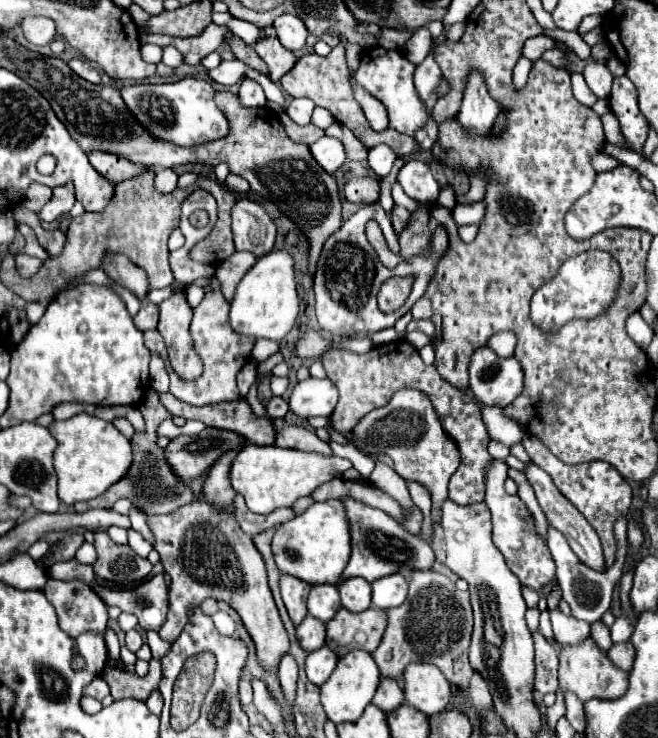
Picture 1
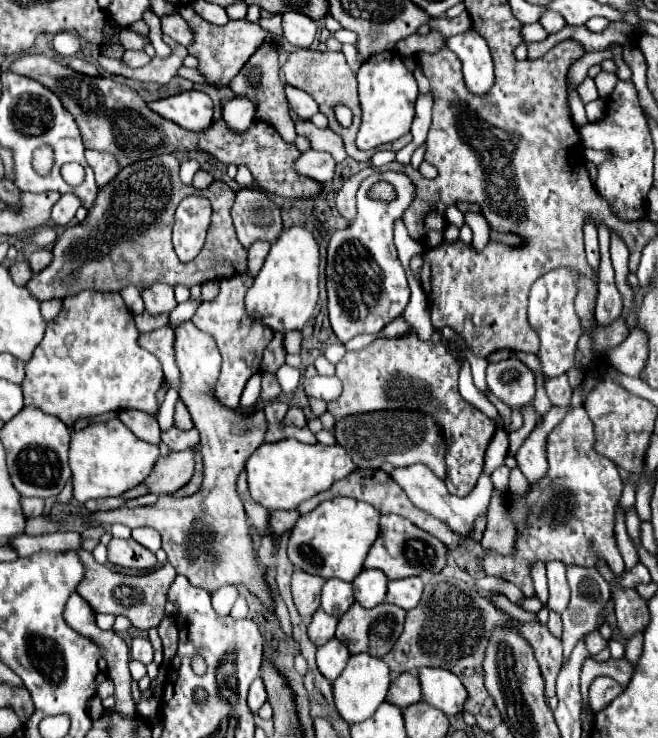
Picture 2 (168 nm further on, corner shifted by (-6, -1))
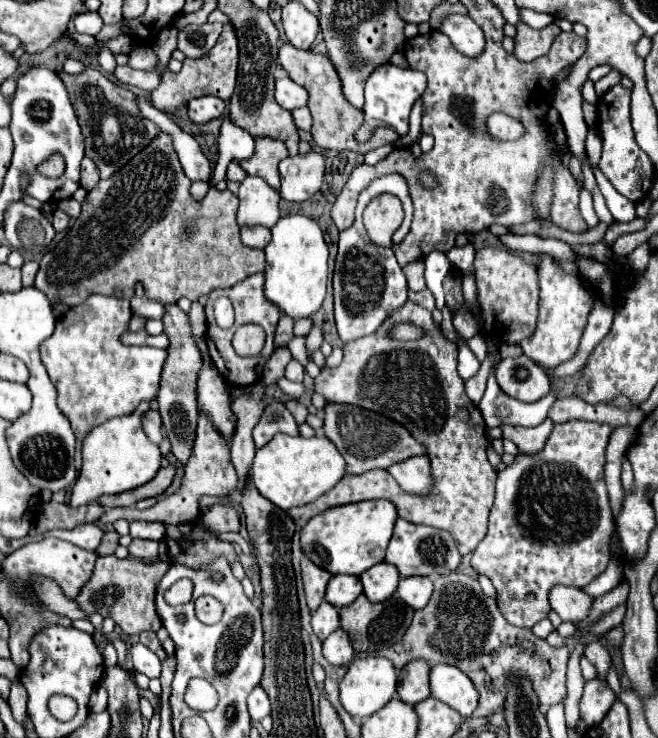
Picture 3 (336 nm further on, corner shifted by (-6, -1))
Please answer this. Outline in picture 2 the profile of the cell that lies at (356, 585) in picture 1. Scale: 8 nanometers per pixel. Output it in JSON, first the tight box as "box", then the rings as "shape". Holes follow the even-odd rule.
{"box":[354,569,388,607],"shape":[[[364,569],[354,581],[354,597],[360,605],[364,607],[376,607],[384,601],[386,597],[386,585],[388,585],[388,577],[384,575],[384,571],[376,571],[376,569]]]}

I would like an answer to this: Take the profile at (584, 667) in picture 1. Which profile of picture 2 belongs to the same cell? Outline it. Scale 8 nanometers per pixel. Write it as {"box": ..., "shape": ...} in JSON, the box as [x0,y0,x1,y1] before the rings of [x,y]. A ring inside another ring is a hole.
{"box":[590,677,624,713],"shape":[[[608,677],[594,679],[594,683],[590,685],[590,709],[598,713],[608,703],[612,703],[622,691],[624,689],[614,679],[608,679]]]}

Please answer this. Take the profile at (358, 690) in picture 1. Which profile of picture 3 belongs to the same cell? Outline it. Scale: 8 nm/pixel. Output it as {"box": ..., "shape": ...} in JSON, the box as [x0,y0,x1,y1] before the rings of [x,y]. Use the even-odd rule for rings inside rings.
{"box":[340,657,396,717],"shape":[[[358,657],[350,663],[342,683],[340,683],[340,701],[344,705],[344,709],[352,715],[352,717],[370,717],[376,711],[380,711],[396,693],[396,671],[394,665],[388,659],[382,657]]]}

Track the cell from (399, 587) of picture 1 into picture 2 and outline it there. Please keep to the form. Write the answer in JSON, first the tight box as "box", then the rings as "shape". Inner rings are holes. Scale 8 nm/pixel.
{"box":[386,577,424,611],"shape":[[[420,577],[390,581],[386,601],[408,611],[408,609],[414,609],[418,605],[418,601],[422,597],[422,591],[424,591],[424,583],[422,583]]]}

